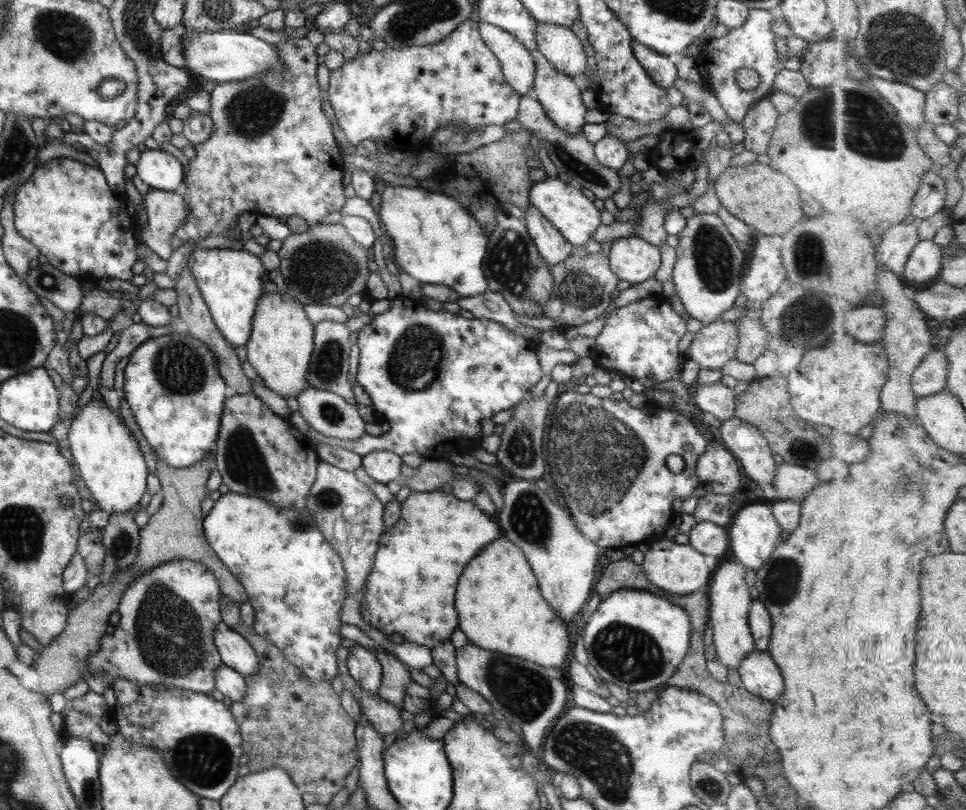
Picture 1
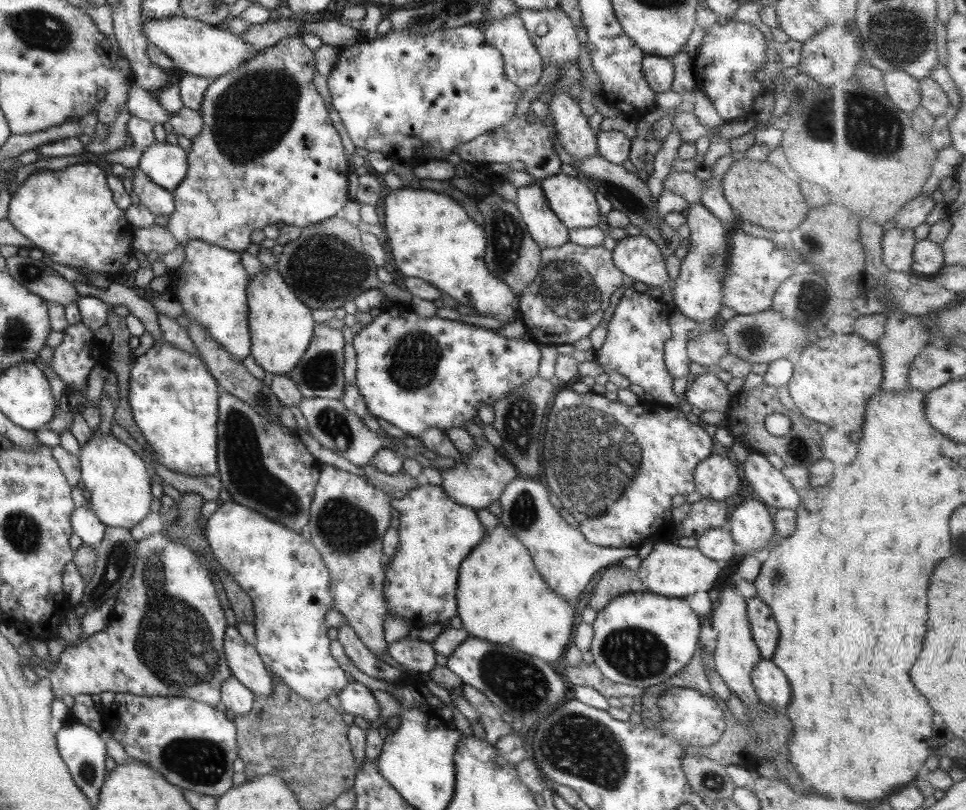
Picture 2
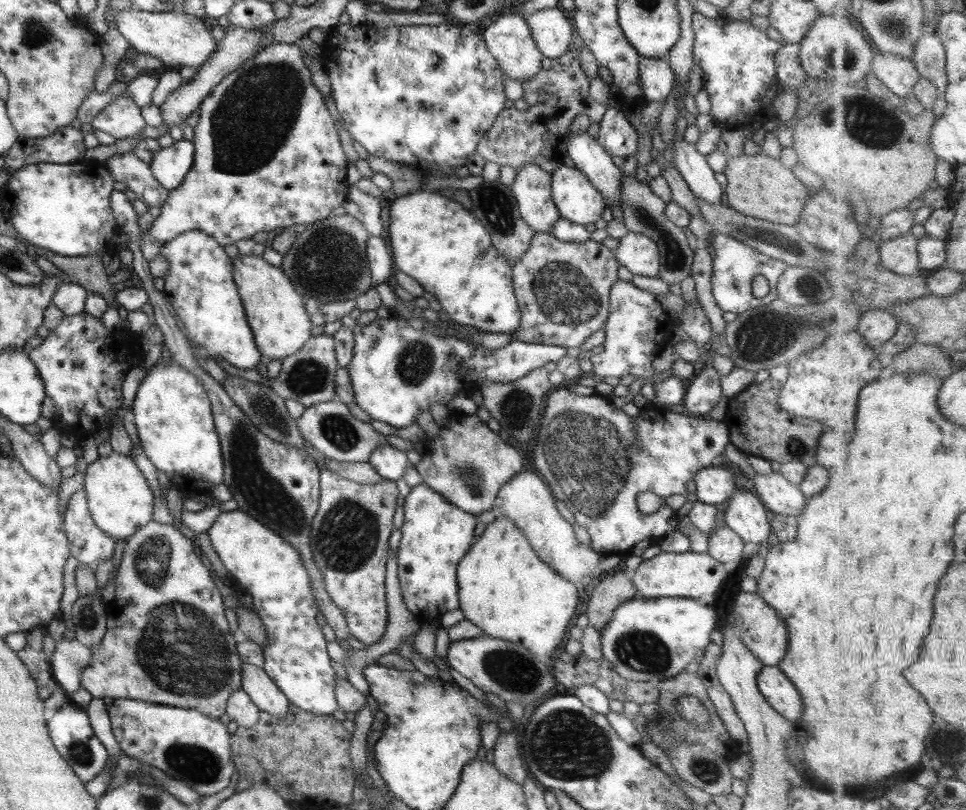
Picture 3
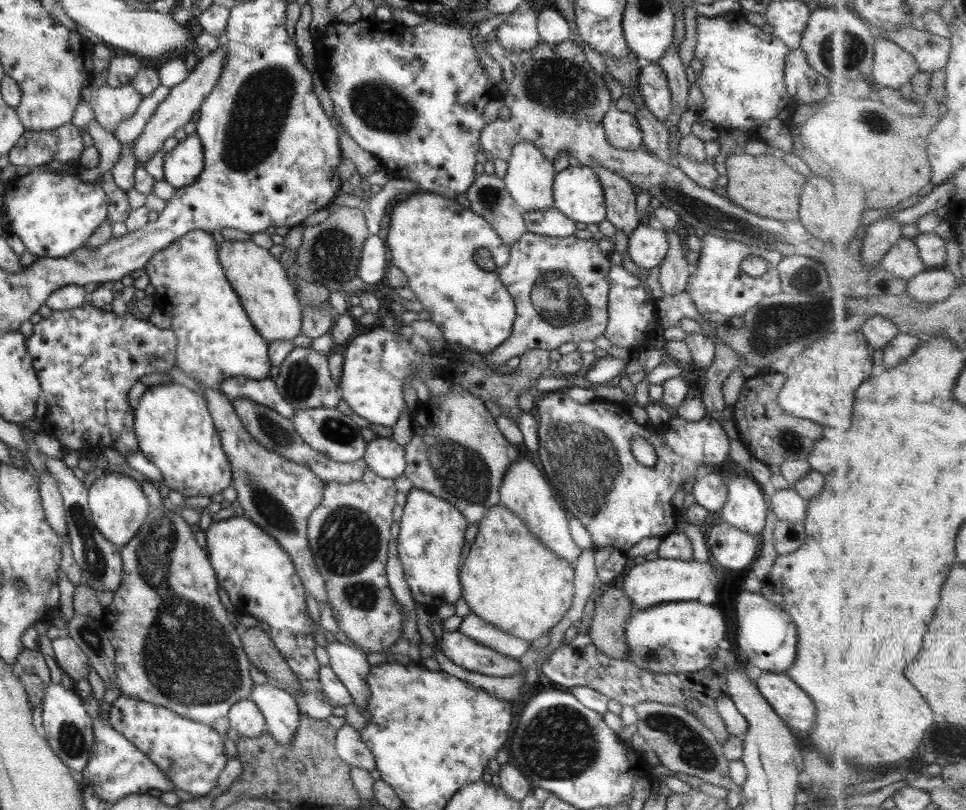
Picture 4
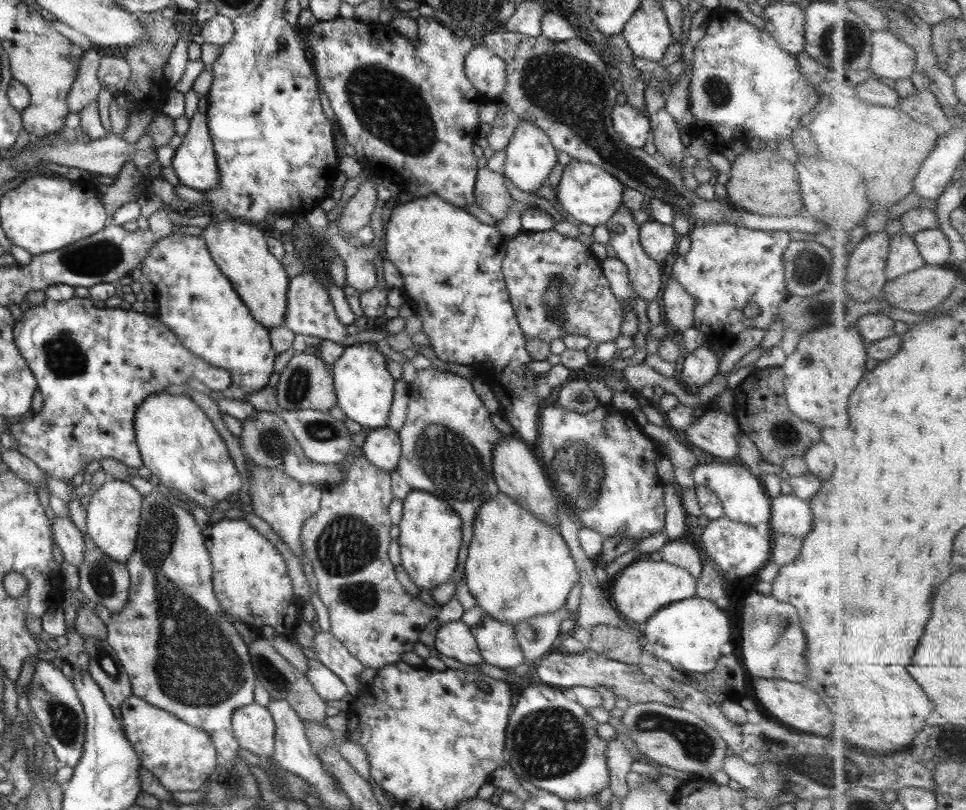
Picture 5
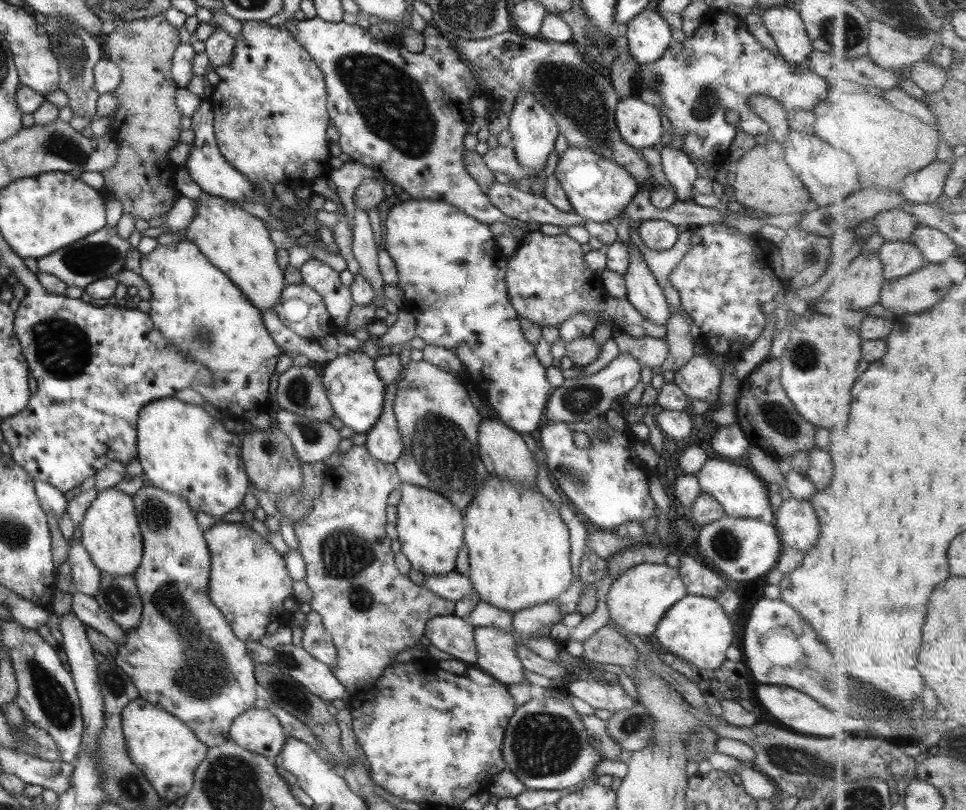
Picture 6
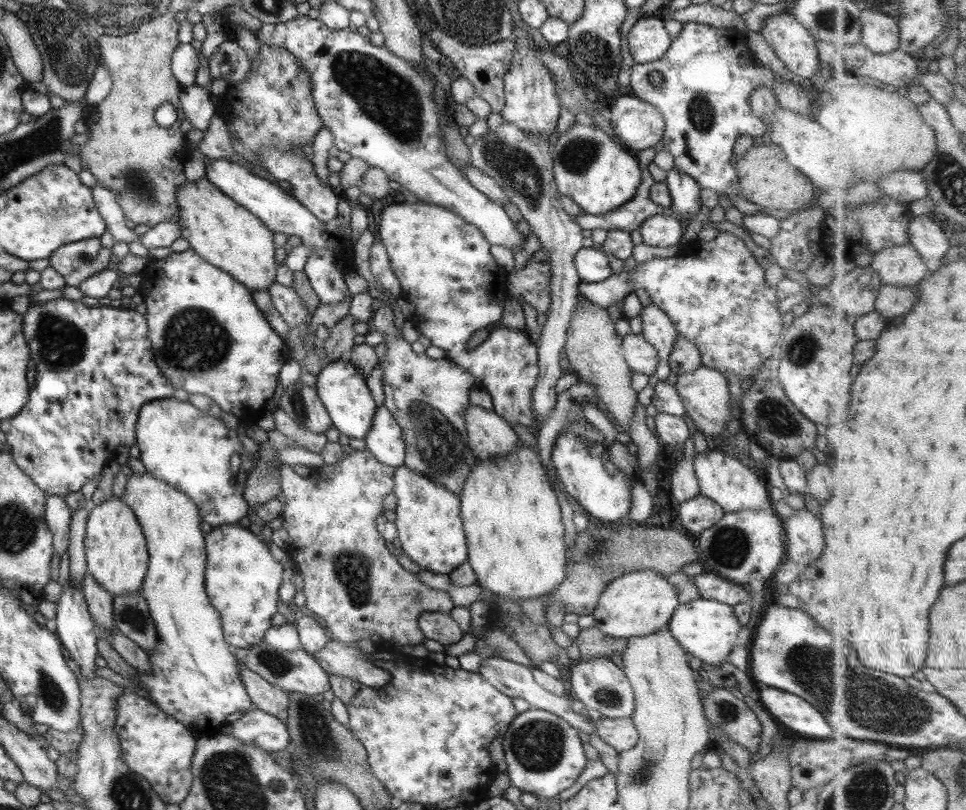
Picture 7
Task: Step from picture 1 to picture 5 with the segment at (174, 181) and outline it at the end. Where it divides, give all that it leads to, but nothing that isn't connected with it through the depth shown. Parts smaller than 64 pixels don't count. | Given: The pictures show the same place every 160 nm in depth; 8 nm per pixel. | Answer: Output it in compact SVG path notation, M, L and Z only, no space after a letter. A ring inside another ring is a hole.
M199 110L189 120L188 129L171 158L170 168L179 184L199 191L215 188L219 171L212 148L204 110Z

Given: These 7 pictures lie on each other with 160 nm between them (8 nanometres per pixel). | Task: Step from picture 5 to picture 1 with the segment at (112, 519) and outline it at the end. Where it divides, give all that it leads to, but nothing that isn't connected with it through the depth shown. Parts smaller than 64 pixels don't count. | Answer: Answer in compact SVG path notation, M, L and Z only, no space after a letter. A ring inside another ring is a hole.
M90 400L71 421L67 438L69 442L68 449L72 454L75 471L91 493L91 502L97 504L98 510L105 512L105 514L128 515L133 510L133 506L139 504L139 499L146 491L145 477L148 470L145 468L143 455L141 455L135 439L129 435L128 428L121 421L121 418L111 411L104 401Z

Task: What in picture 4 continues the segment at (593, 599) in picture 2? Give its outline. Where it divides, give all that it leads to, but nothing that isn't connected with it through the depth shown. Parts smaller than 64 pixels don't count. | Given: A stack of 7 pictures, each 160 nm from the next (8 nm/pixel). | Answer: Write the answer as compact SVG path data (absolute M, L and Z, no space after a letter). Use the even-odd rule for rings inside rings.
M609 588L601 592L599 597L594 597L594 608L590 616L588 626L590 644L595 646L601 654L613 659L624 659L627 656L627 646L625 645L624 624L632 612L632 604L626 597L623 590L619 588Z

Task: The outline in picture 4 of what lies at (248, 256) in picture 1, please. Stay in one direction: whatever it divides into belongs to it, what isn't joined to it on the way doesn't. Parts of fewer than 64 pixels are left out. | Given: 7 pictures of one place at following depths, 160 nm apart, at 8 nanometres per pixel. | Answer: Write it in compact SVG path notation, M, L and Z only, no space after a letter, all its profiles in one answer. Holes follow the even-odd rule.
M189 230L181 238L153 253L145 263L149 284L153 286L151 295L154 305L165 316L169 316L170 329L176 336L175 365L195 382L212 389L219 389L220 380L229 377L262 379L267 377L271 366L268 359L268 343L253 328L241 307L238 296L227 282L217 256L218 245L210 233L204 230Z

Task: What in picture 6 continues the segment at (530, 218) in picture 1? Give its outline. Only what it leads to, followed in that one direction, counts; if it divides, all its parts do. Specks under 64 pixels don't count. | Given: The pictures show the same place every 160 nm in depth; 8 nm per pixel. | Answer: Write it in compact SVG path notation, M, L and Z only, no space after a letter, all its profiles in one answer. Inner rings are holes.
M519 93L515 97L513 109L509 113L508 130L511 134L510 147L519 167L525 171L525 175L535 175L545 167L547 157L554 149L554 142L558 135L556 122L551 115L535 101L533 95L529 93Z

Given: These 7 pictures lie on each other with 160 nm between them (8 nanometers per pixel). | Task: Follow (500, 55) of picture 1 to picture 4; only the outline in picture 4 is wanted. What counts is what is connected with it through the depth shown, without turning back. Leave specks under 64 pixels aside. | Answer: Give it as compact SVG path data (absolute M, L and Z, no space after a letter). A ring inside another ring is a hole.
M524 7L503 15L502 22L494 28L491 36L497 41L497 45L509 53L535 49L539 41L537 13Z

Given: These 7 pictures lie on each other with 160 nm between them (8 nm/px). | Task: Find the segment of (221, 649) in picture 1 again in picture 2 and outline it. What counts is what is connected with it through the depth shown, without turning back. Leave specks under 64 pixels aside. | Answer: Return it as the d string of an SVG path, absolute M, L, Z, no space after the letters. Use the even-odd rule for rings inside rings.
M235 626L225 627L223 651L231 676L249 689L253 696L267 696L271 692L271 674L254 646L243 641Z

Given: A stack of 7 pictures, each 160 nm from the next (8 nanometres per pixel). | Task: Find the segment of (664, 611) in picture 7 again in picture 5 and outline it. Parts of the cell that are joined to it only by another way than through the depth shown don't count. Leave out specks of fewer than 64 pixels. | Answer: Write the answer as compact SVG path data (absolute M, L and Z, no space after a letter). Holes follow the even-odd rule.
M633 561L627 565L613 584L613 604L615 610L621 614L625 621L635 627L641 626L656 610L672 602L679 602L695 596L696 580L687 570L666 564L663 561Z

